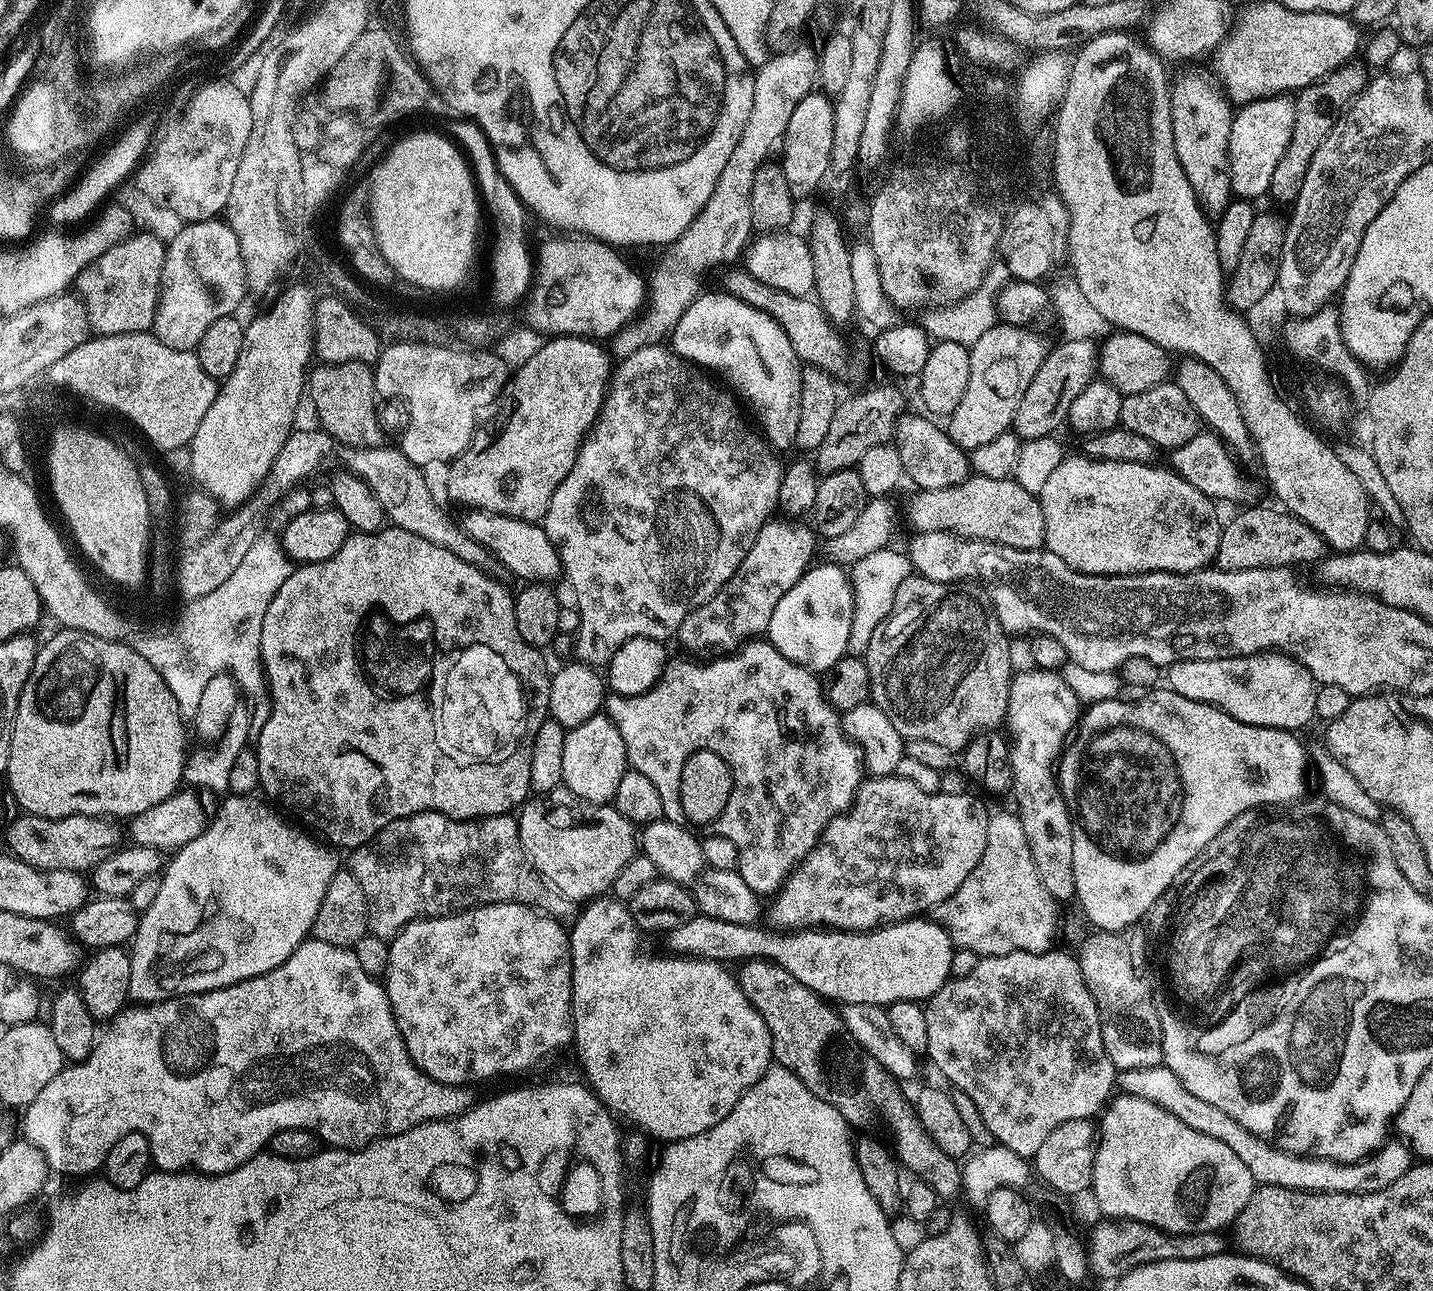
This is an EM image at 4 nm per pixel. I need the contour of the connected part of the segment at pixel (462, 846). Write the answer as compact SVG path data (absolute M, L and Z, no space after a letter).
M419 812L413 816L408 816L404 820L395 820L386 825L377 836L366 841L358 848L351 849L352 864L350 870L354 878L358 878L358 886L362 886L362 894L366 894L366 906L368 907L368 926L371 935L377 936L383 942L391 941L397 936L407 924L414 923L415 920L427 920L434 916L451 916L454 912L465 912L468 908L479 908L481 904L524 904L528 908L535 908L546 916L552 916L555 920L568 922L577 915L577 901L566 898L566 894L549 884L535 868L528 855L524 853L524 847L520 841L520 826L515 815L507 816L485 816L479 820L450 820L448 817L437 812Z

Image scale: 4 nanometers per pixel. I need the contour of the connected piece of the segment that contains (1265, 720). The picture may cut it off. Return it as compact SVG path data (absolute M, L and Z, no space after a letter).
M1276 650L1226 659L1183 660L1167 665L1164 678L1172 692L1213 704L1247 725L1296 732L1315 719L1316 681L1296 659Z

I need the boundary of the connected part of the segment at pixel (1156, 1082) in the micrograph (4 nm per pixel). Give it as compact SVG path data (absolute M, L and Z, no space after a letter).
M1163 1063L1145 1068L1125 1068L1117 1075L1115 1087L1125 1096L1146 1098L1146 1102L1162 1106L1162 1110L1174 1114L1178 1122L1186 1122L1190 1130L1198 1130L1198 1134L1206 1134L1209 1138L1223 1142L1244 1163L1246 1170L1250 1170L1257 1185L1273 1184L1299 1192L1374 1194L1374 1190L1386 1190L1390 1182L1402 1178L1402 1174L1406 1174L1406 1170L1414 1163L1412 1148L1400 1138L1389 1139L1384 1147L1354 1164L1338 1164L1335 1160L1303 1158L1281 1152L1238 1122L1234 1122L1234 1118L1230 1118L1230 1114L1226 1114L1224 1110L1218 1110L1218 1106L1198 1098L1198 1094L1190 1094L1190 1090L1182 1086L1182 1078L1178 1078L1178 1074L1174 1074L1174 1070L1170 1070Z

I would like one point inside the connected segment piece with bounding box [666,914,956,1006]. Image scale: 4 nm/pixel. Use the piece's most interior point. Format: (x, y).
(911, 960)

